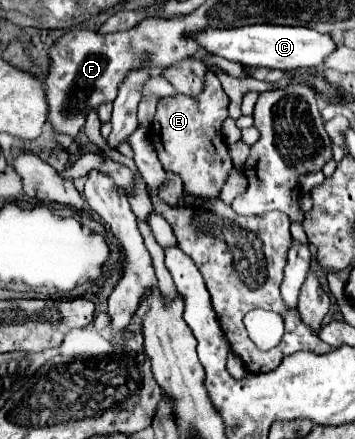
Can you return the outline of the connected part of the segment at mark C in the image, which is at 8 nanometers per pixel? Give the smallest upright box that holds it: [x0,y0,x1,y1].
[196,24,336,70]

